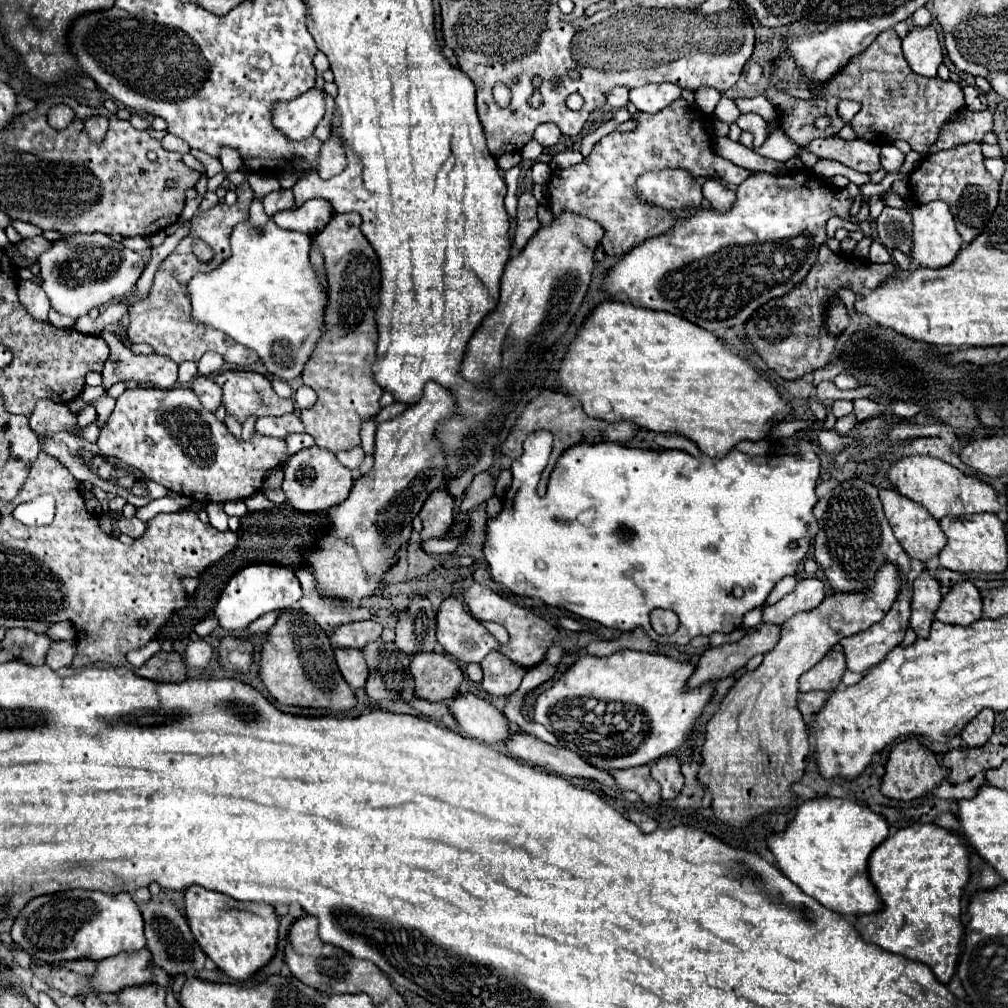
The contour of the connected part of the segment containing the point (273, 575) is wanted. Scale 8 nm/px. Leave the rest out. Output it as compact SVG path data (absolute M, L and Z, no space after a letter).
M252 564L242 568L238 574L234 574L224 588L222 596L218 598L218 604L214 608L214 614L220 620L220 626L224 630L240 630L252 624L256 618L270 610L284 610L296 600L300 600L300 582L288 566L278 564Z

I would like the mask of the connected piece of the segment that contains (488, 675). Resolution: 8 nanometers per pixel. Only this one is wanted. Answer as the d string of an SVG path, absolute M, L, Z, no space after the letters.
M490 652L482 660L482 670L484 670L484 680L482 686L488 694L494 696L510 696L518 690L526 670L516 666L514 662L508 662L504 654L500 652Z

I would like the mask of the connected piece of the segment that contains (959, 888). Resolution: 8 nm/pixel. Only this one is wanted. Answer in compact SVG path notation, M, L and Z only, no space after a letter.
M912 824L900 828L894 836L886 838L870 856L870 878L884 900L884 910L872 916L860 916L856 928L862 930L868 922L876 924L876 932L868 936L868 942L878 944L880 948L912 958L930 966L934 976L948 984L948 980L955 974L961 952L961 941L965 927L961 922L961 896L970 880L970 854L966 844L960 840L958 834L944 830L936 824Z

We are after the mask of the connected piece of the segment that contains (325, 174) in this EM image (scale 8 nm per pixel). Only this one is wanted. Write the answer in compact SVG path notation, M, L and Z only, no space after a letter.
M330 136L326 142L322 142L322 148L318 152L318 176L322 180L332 178L334 174L340 174L344 166L346 166L344 148L340 146L338 138Z

